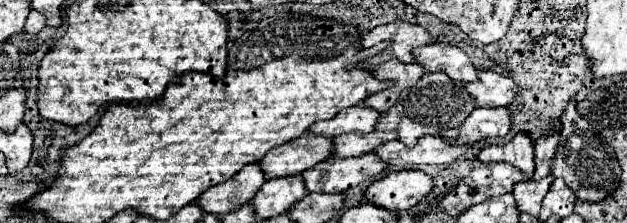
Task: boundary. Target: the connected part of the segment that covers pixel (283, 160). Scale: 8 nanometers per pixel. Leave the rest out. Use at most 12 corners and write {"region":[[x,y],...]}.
{"region":[[305,132],[269,150],[267,180],[295,176],[331,156],[331,138]]}

